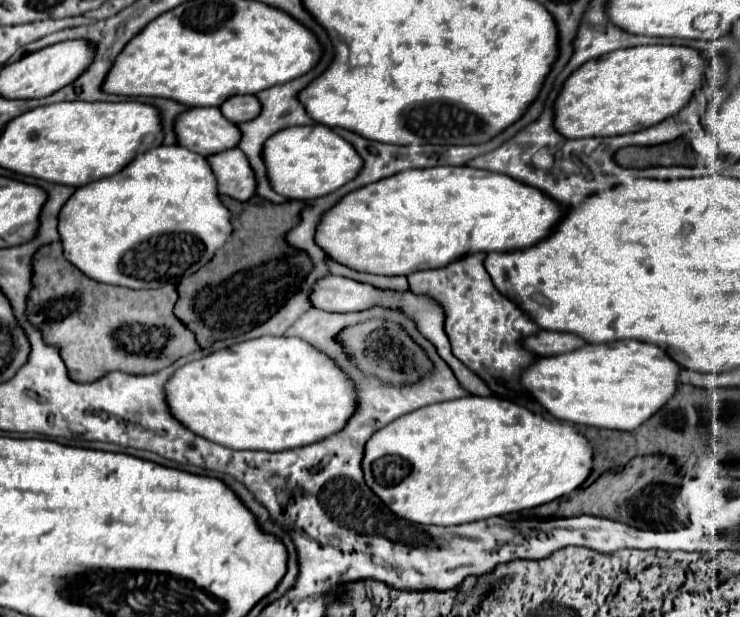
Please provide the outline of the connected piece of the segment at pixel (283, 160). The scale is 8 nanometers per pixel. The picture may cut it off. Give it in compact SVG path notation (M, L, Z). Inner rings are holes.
M317 124L293 126L273 134L273 138L265 142L265 164L269 166L269 180L273 182L273 190L277 190L277 194L287 200L315 200L357 178L363 168L363 158L351 142L335 134L331 128Z

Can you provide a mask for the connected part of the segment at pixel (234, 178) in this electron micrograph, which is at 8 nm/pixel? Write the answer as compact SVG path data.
M239 148L225 150L225 154L217 154L217 158L207 160L215 170L219 182L219 194L227 194L241 202L247 202L257 194L255 172L247 156Z

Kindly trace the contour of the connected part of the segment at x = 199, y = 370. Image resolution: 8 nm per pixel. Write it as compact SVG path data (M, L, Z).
M261 336L179 368L167 382L167 400L175 418L207 440L233 450L281 452L303 448L341 432L357 412L357 386L333 358L313 344L297 336Z

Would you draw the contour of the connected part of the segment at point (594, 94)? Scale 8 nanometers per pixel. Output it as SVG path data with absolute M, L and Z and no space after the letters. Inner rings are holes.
M689 46L615 50L575 70L555 102L555 128L565 138L619 136L651 128L683 110L705 84L709 58Z

